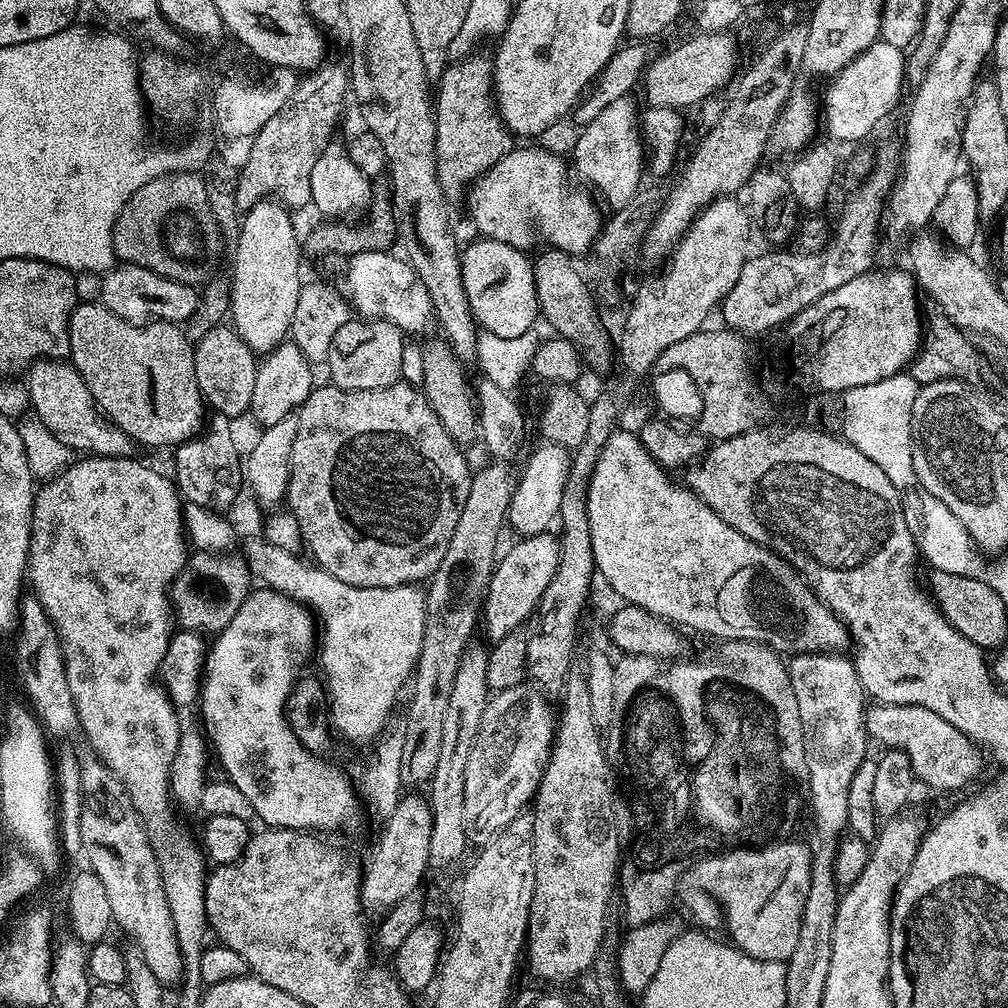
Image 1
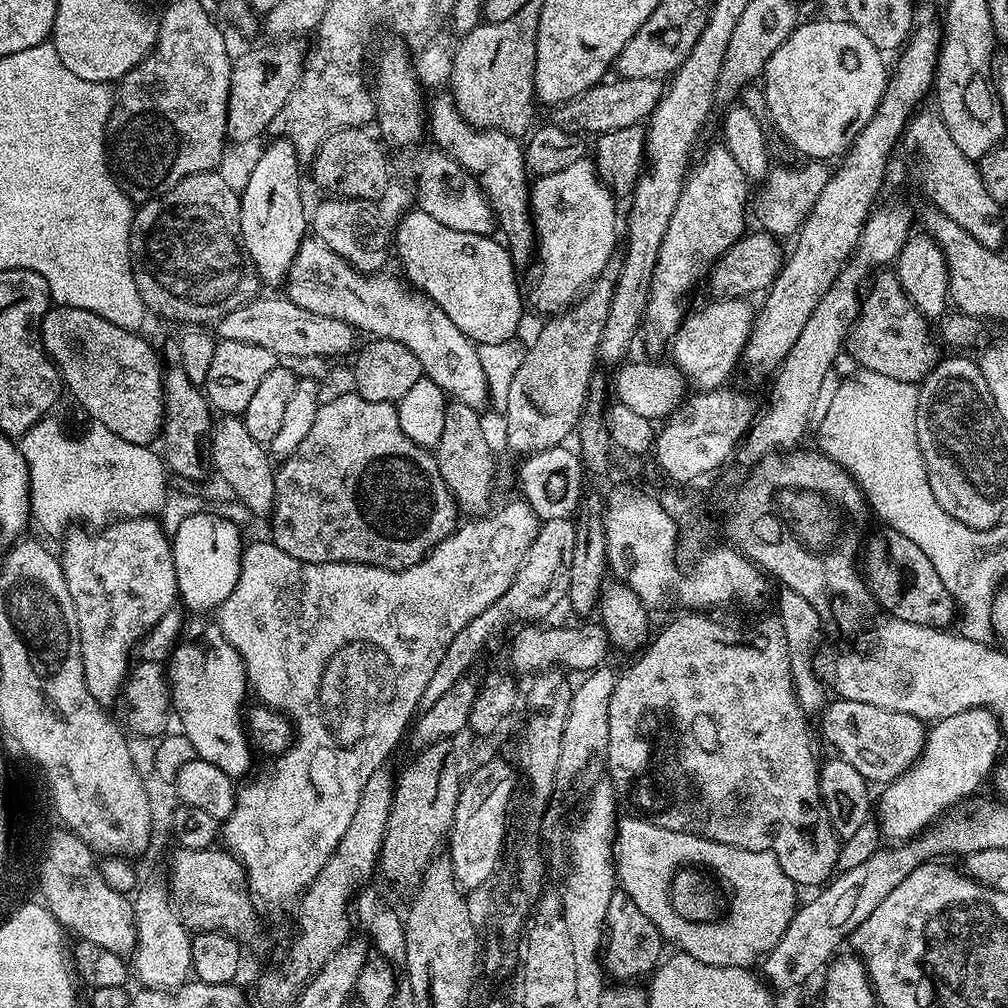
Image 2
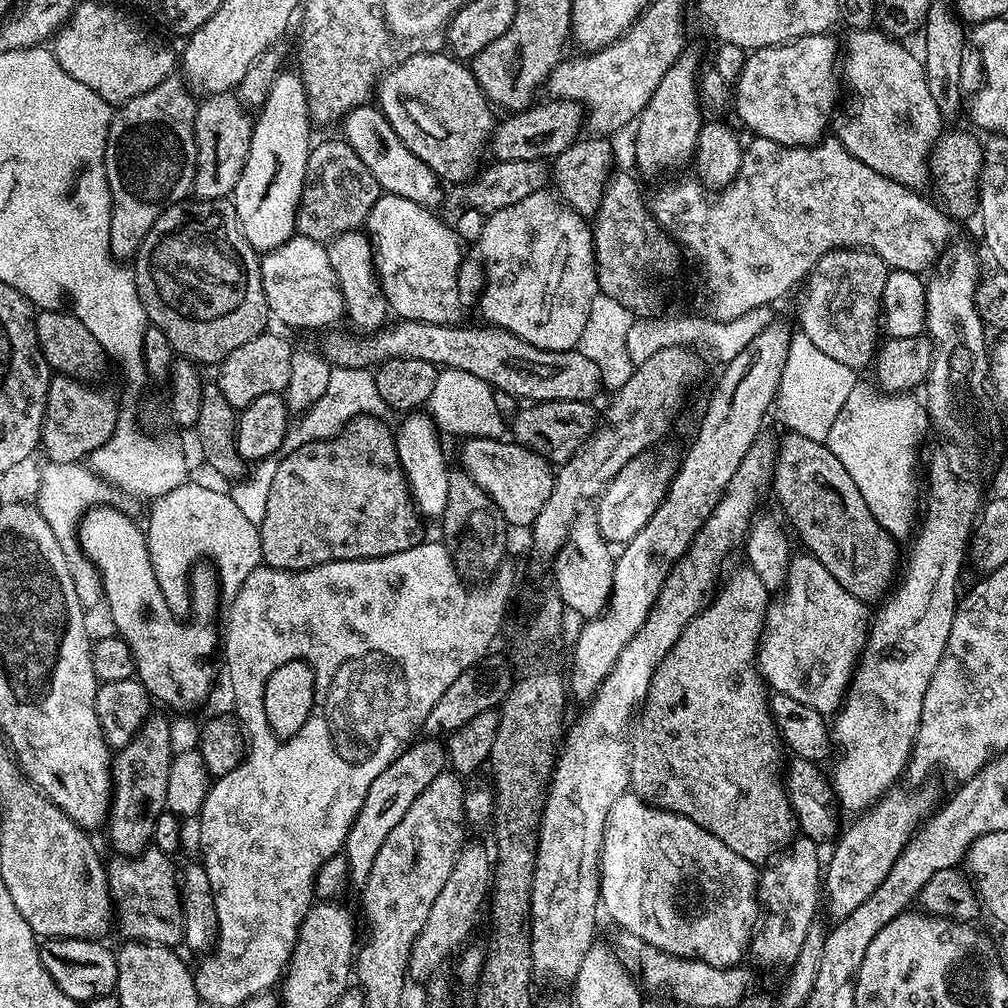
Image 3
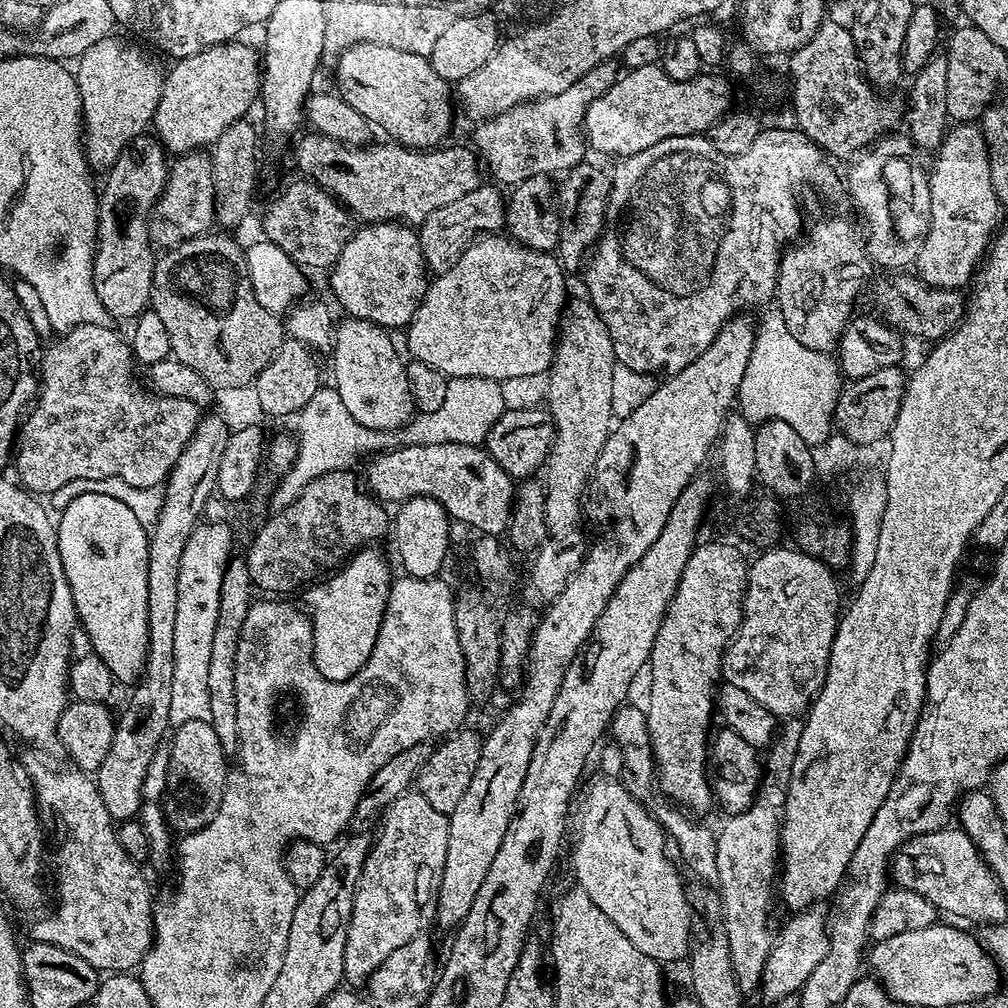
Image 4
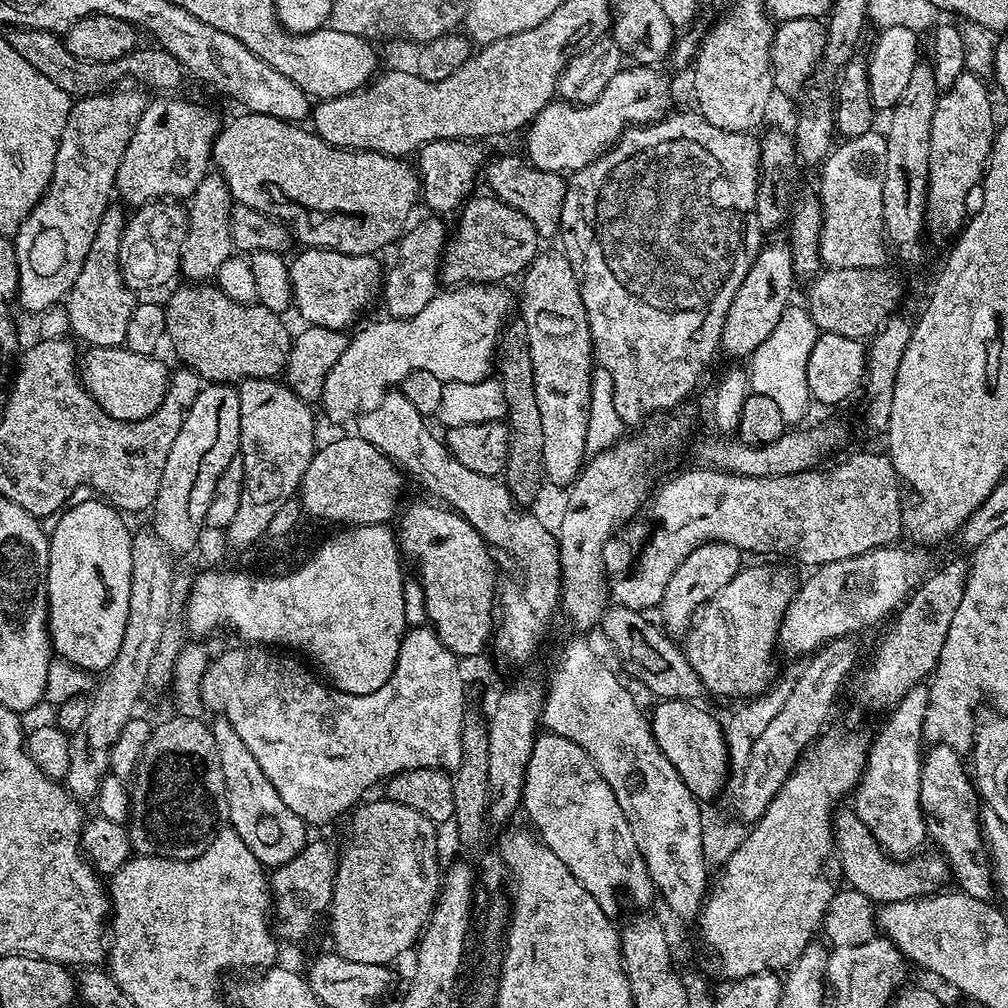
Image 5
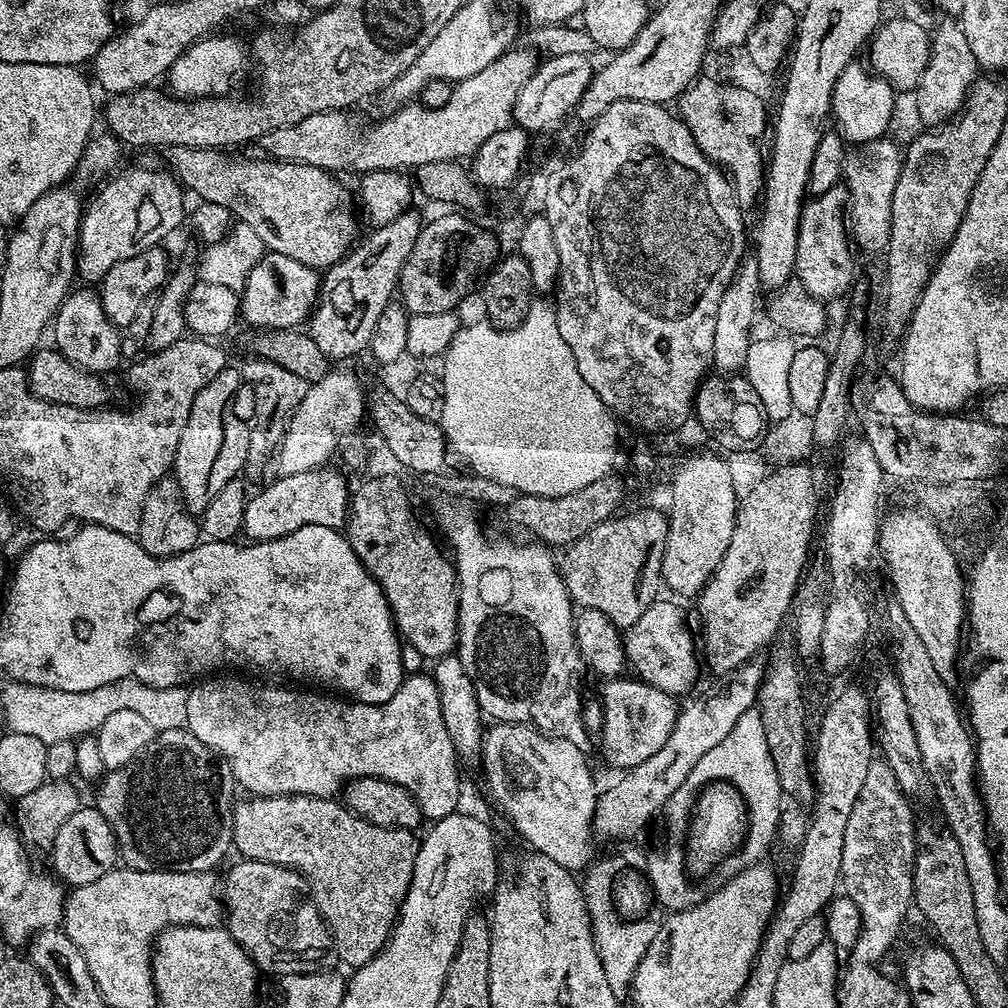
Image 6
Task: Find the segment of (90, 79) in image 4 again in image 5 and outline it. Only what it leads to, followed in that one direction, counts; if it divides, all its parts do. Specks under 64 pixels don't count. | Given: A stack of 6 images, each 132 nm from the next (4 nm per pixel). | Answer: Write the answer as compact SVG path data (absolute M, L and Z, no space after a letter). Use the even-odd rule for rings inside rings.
M120 86L115 90L100 92L97 96L79 97L73 103L66 118L66 126L62 130L58 154L54 158L52 181L44 191L44 197L21 222L14 237L18 254L16 294L18 304L26 311L43 314L49 308L57 307L74 286L78 273L86 262L86 254L90 254L94 234L98 234L98 222L102 222L102 214L110 206L111 200L108 199L116 192L116 175L118 166L122 166L122 154L126 154L126 146L130 146L130 138L134 138L134 129L138 127L138 121L142 119L142 114L150 103L149 97L144 97L143 94L145 95L139 87Z

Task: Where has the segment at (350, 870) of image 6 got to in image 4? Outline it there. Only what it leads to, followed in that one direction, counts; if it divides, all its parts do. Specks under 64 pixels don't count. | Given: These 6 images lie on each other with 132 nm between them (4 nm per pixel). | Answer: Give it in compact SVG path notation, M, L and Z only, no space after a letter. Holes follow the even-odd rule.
M409 790L403 792L399 798L394 801L392 805L388 807L382 813L382 819L379 821L378 829L380 828L380 833L375 833L374 839L372 841L372 848L368 852L368 857L366 862L362 866L362 874L358 878L358 886L356 887L356 893L354 894L354 906L352 907L352 921L350 926L346 930L346 954L344 955L344 980L347 981L349 985L360 986L356 984L362 984L362 986L367 985L371 976L378 966L382 965L382 962L386 961L391 953L398 946L403 946L406 942L410 942L415 936L423 933L436 919L436 895L438 894L438 886L442 882L442 870L446 866L446 842L448 841L448 816L439 813L438 810L434 810L433 806L427 802L423 794L417 790Z

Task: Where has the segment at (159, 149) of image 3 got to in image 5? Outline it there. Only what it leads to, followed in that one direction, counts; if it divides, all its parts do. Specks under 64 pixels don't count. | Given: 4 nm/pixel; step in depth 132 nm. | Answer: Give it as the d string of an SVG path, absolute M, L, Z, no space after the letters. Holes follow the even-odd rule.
M109 206L102 214L102 222L98 222L98 234L94 234L94 243L90 246L90 254L86 254L86 262L66 297L71 335L77 341L85 340L85 345L93 348L121 347L126 338L130 314L138 303L132 289L124 284L120 269L120 243L126 223L125 209L120 208Z

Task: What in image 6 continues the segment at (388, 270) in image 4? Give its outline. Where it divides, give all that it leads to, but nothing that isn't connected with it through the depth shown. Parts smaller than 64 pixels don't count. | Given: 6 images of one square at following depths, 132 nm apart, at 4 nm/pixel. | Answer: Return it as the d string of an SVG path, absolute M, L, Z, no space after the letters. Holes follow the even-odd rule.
M267 251L247 275L246 286L240 293L241 317L260 330L299 327L309 319L318 302L320 281L315 269L284 254Z

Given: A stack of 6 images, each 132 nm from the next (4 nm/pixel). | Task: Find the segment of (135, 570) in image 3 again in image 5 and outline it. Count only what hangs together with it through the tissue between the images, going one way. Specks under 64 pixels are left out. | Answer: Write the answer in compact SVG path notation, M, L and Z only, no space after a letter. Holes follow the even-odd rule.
M100 498L73 508L65 507L48 541L48 636L52 640L52 651L89 674L100 674L110 667L114 658L118 658L122 634L126 634L133 533L128 532L123 519L125 517L117 509Z

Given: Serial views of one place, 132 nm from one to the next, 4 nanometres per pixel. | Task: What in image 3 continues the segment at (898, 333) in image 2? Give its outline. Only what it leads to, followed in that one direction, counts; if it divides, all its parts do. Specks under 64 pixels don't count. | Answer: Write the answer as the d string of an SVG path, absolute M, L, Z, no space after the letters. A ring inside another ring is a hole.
M838 248L835 252L826 253L812 267L803 285L804 301L800 304L799 331L804 332L827 357L855 370L862 370L867 364L869 367L878 351L876 335L881 335L882 332L880 299L889 271L882 258L878 258L878 254L868 251L867 248Z

